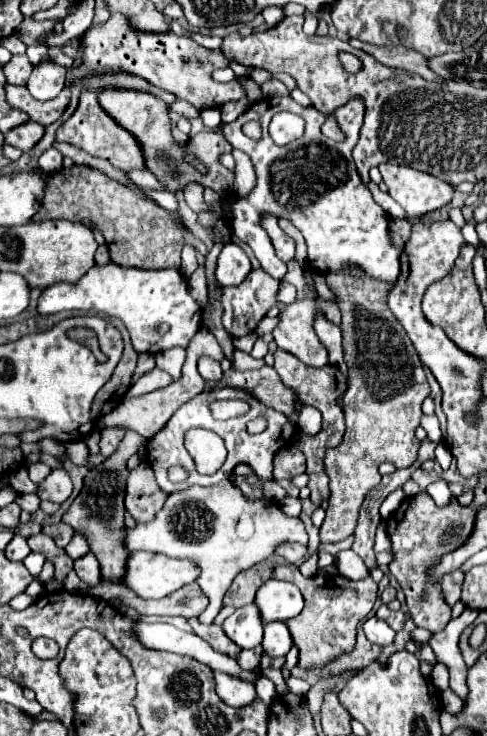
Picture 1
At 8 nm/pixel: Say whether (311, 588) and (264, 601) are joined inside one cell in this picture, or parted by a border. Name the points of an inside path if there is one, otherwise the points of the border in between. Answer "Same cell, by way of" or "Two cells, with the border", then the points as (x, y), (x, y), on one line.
Two cells, with the border (271, 578), (293, 583), (300, 589), (305, 601), (302, 612), (285, 622)

